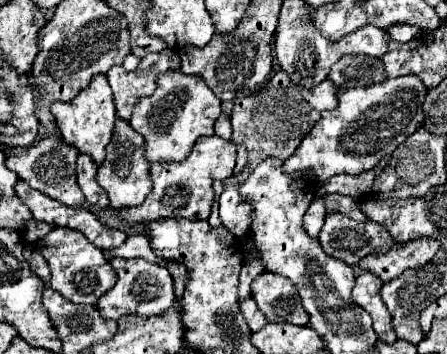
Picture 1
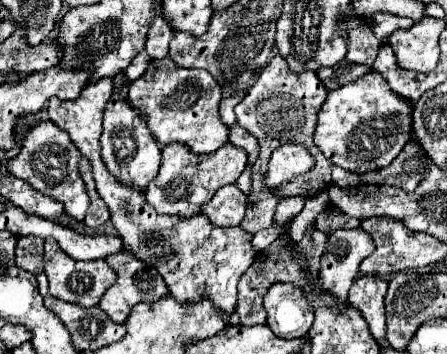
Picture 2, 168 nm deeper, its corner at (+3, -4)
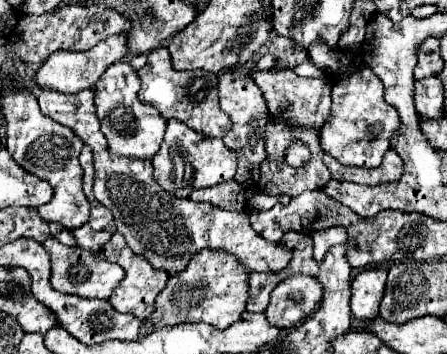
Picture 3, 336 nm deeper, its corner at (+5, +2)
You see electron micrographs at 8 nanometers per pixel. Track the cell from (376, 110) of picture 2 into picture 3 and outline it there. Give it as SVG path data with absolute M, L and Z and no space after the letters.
M364 65L362 69L354 71L350 77L344 77L342 81L334 83L334 87L332 87L332 117L320 133L320 145L326 153L330 153L342 165L378 167L382 163L384 153L390 149L390 137L394 135L396 129L398 129L398 113L394 111L392 105L388 105L384 101L382 81L378 81L378 77L374 77L372 69L368 69Z

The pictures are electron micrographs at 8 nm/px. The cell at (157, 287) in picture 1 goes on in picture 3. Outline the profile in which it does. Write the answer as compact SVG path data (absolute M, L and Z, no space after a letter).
M116 231L112 235L112 239L104 245L104 255L108 261L112 263L118 263L124 271L126 271L126 277L124 281L120 283L120 287L114 291L114 295L110 297L110 303L112 307L118 311L118 313L132 313L134 317L138 319L148 319L152 313L154 313L154 299L156 295L164 289L166 281L168 281L168 273L166 271L160 271L160 269L154 269L142 255L136 255L134 251L130 251L130 247L126 245L124 237Z

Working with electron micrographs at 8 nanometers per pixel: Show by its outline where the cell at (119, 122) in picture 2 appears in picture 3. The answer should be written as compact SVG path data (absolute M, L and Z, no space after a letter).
M114 63L108 67L102 77L94 85L94 103L98 109L98 119L102 123L102 133L108 139L108 147L112 155L136 157L136 159L152 159L166 131L166 119L152 105L144 105L136 95L140 89L140 79L130 63Z

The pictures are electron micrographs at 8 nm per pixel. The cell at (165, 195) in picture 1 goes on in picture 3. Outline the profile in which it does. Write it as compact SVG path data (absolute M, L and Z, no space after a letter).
M168 121L166 137L158 149L158 155L152 157L154 177L168 193L176 197L188 197L194 189L214 187L222 181L234 179L236 173L236 155L226 149L222 139L208 139L202 133L182 125L182 121Z

